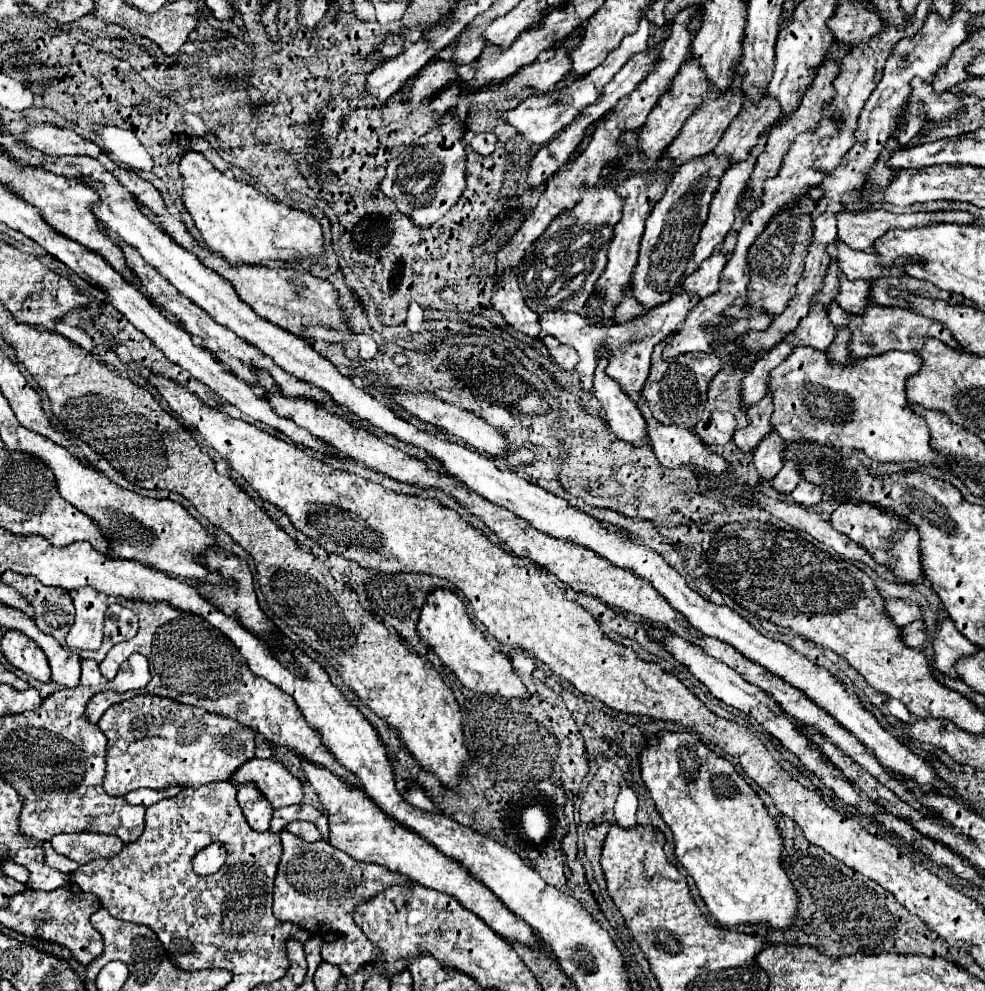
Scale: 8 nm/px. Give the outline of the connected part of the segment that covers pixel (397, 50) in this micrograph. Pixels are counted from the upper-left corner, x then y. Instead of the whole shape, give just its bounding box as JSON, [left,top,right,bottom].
[378,35,404,59]

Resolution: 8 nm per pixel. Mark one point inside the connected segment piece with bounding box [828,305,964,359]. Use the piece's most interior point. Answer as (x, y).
(880, 329)

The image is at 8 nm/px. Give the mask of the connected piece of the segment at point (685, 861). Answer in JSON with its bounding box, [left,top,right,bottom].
[640,733,800,929]

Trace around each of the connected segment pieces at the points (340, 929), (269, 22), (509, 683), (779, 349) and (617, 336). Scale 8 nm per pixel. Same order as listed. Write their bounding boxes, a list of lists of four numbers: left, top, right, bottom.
[[274,831,408,971],[262,1,278,41],[418,589,526,699],[744,343,792,405],[540,295,698,395]]

